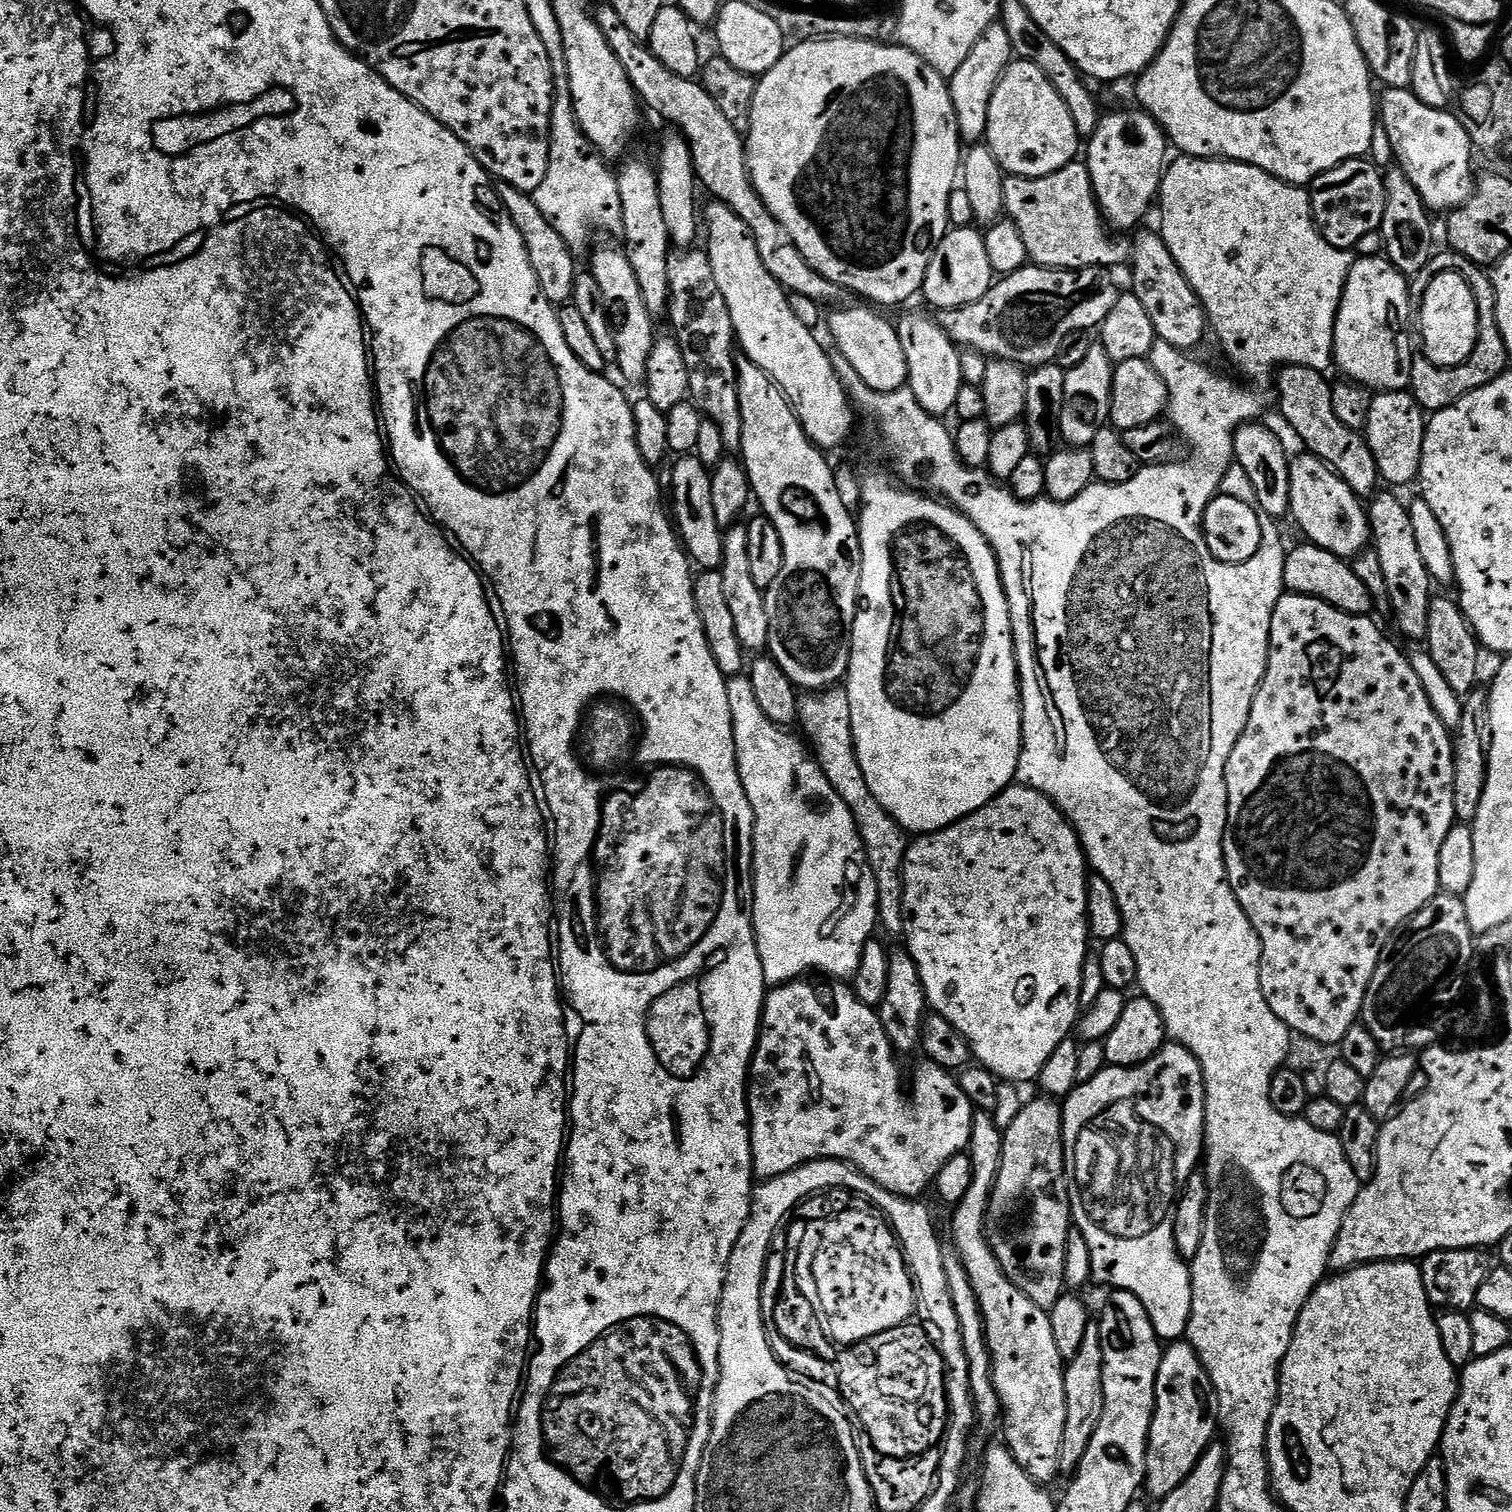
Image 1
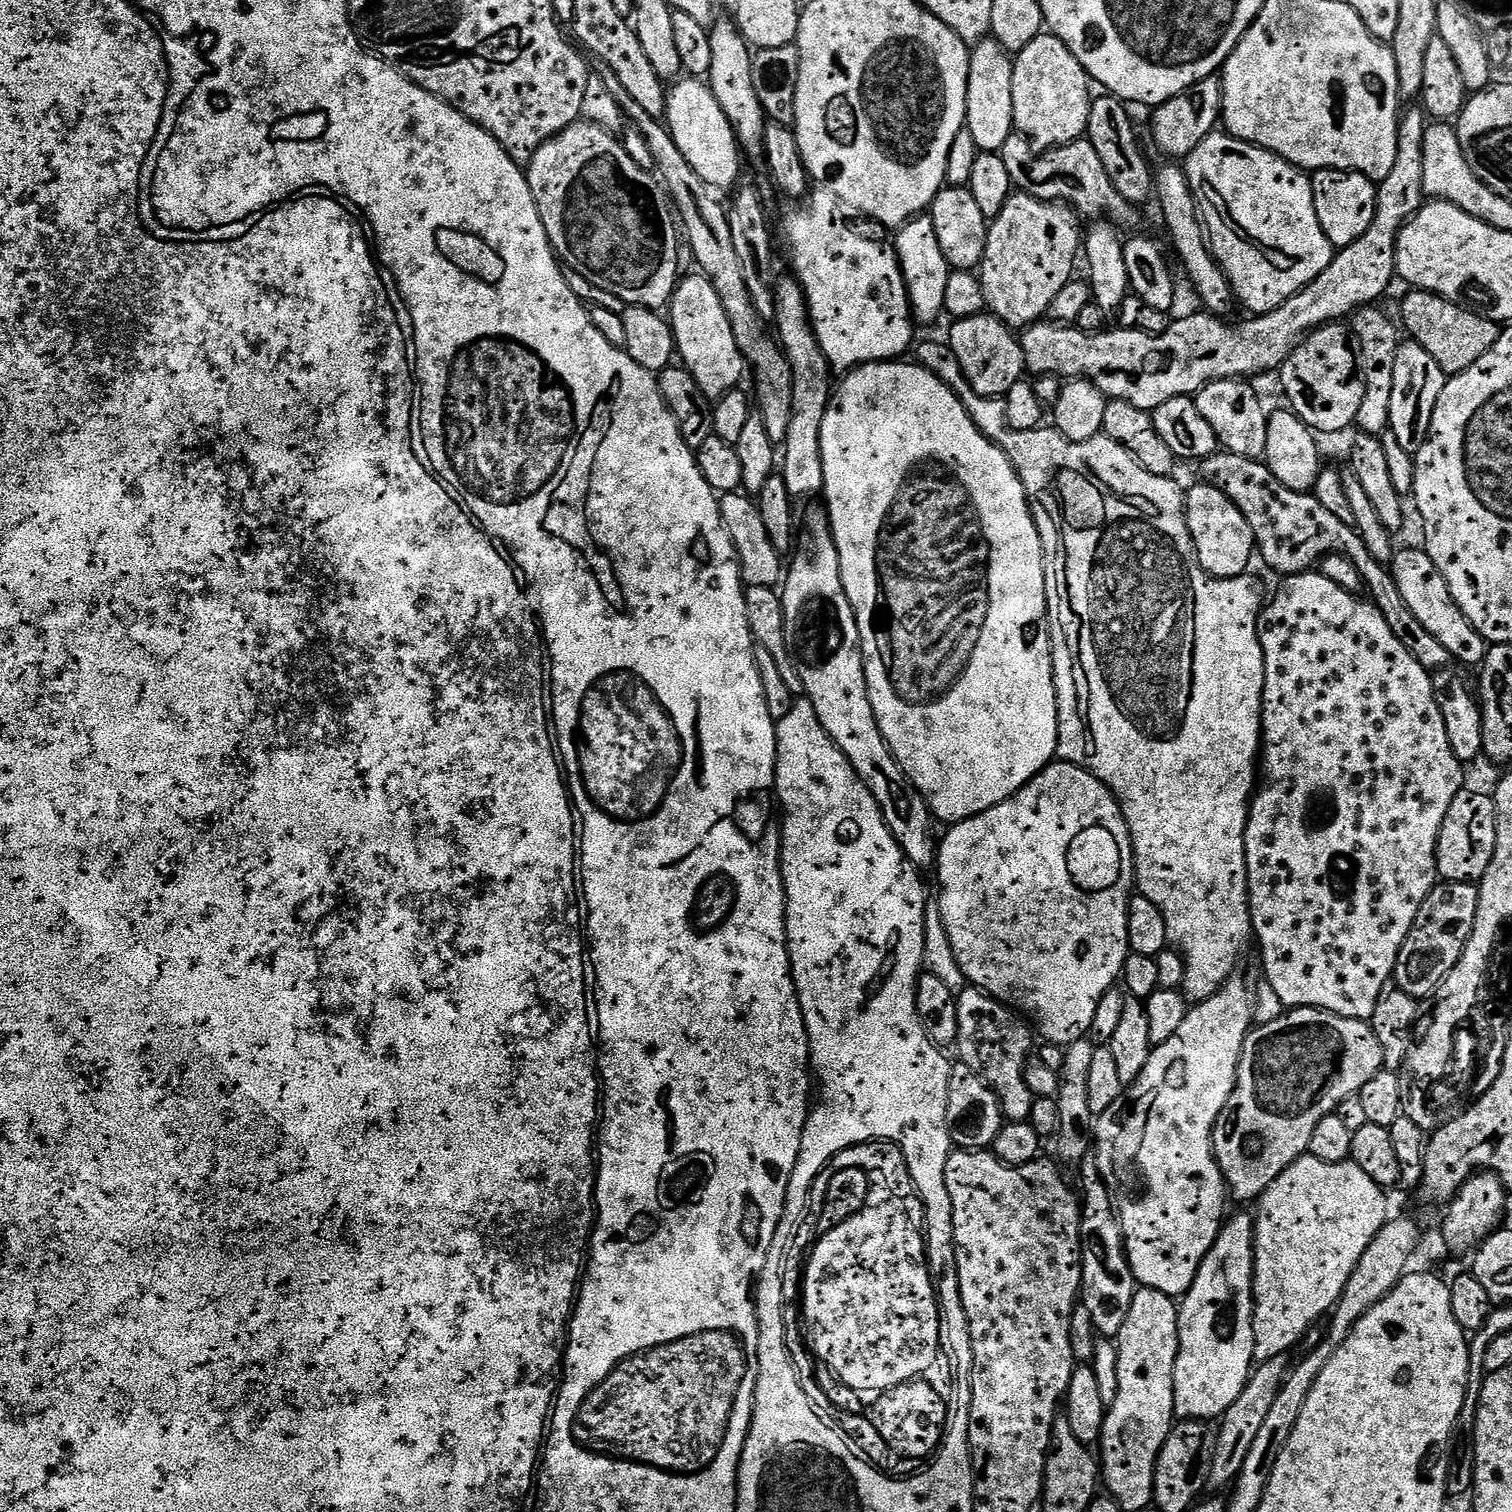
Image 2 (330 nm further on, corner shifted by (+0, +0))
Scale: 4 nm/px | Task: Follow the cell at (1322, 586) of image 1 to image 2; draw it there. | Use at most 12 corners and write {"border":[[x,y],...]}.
{"border":[[1424,549],[1390,571],[1414,618],[1453,661],[1483,665],[1490,645],[1462,614]]}

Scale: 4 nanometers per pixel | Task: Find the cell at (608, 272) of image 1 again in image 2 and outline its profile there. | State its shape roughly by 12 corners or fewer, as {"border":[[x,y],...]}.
{"border":[[571,124],[526,175],[552,251],[626,306],[681,275],[663,183]]}

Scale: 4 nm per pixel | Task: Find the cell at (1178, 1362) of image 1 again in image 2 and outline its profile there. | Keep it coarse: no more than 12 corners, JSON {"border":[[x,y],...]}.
{"border":[[1251,1215],[1178,1304],[1175,1419],[1216,1422],[1254,1371]]}

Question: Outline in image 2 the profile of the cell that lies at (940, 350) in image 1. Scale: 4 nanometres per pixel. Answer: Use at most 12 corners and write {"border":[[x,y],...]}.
{"border":[[931,215],[895,229],[912,315],[944,312],[950,269]]}

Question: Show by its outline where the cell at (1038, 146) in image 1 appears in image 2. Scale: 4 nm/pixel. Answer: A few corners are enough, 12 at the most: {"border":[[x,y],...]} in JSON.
{"border":[[1057,36],[1015,53],[1014,128],[1036,150],[1088,131],[1090,77]]}

